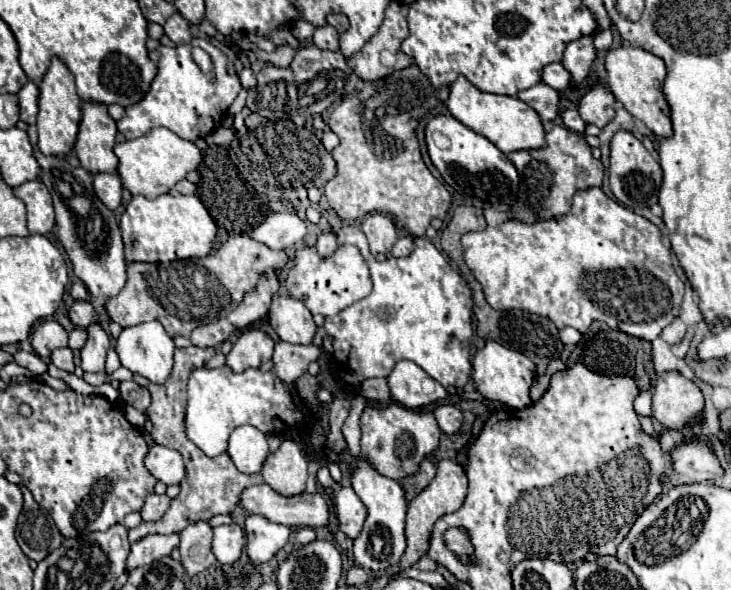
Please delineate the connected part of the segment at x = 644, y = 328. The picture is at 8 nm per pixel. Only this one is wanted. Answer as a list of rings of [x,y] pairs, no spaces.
[[[600,188],[578,190],[564,218],[544,220],[532,226],[506,220],[496,228],[486,226],[480,232],[464,234],[462,246],[464,260],[482,284],[486,300],[494,310],[528,310],[550,318],[558,328],[572,326],[582,334],[594,320],[600,320],[610,328],[648,342],[656,340],[660,332],[680,316],[684,282],[674,272],[672,252],[662,244],[660,230],[644,216],[608,198]]]

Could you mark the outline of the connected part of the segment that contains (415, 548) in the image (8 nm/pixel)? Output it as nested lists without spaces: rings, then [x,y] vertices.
[[[442,460],[438,462],[438,474],[434,476],[434,480],[408,504],[408,512],[406,512],[406,540],[408,540],[408,548],[400,560],[400,570],[410,568],[412,564],[416,564],[430,548],[430,534],[432,534],[432,526],[434,522],[448,514],[448,512],[456,512],[464,498],[466,498],[466,490],[468,490],[468,480],[466,480],[466,472],[460,464],[452,462],[452,460]]]

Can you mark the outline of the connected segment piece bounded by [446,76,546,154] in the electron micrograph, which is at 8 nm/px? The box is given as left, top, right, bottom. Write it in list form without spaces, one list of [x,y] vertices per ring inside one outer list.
[[[460,76],[450,86],[450,96],[448,96],[446,106],[456,120],[460,120],[464,126],[474,130],[476,134],[488,138],[504,154],[510,154],[510,152],[516,152],[516,150],[534,150],[534,148],[546,146],[544,128],[542,128],[538,114],[520,98],[484,94],[484,92],[476,90],[464,76]]]

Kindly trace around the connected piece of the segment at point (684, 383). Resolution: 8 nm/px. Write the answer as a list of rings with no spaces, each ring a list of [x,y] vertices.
[[[664,372],[656,378],[652,416],[666,430],[684,430],[702,422],[704,398],[698,386],[680,372]]]

